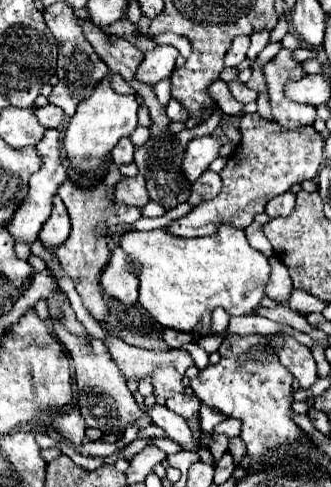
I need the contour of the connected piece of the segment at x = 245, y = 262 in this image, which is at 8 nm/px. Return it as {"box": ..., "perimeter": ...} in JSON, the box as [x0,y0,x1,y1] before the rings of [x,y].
{"box":[121,227,271,335],"perimeter":[[[221,227],[213,237],[195,237],[183,239],[165,233],[165,229],[155,231],[129,231],[121,235],[121,247],[129,253],[131,259],[141,263],[139,273],[139,303],[163,325],[169,329],[211,335],[211,315],[215,307],[223,307],[229,315],[255,315],[255,309],[261,307],[265,289],[269,283],[271,267],[269,259],[255,251],[245,233],[235,227]]]}

